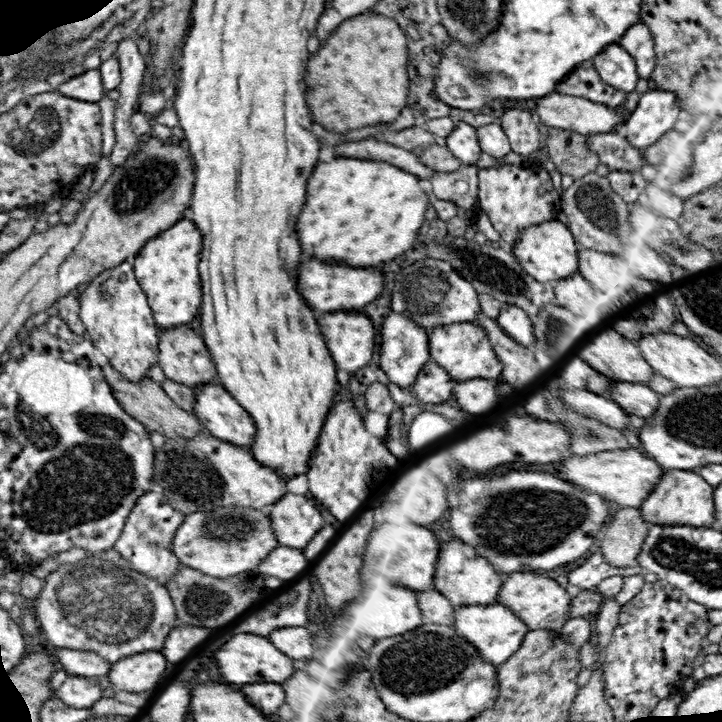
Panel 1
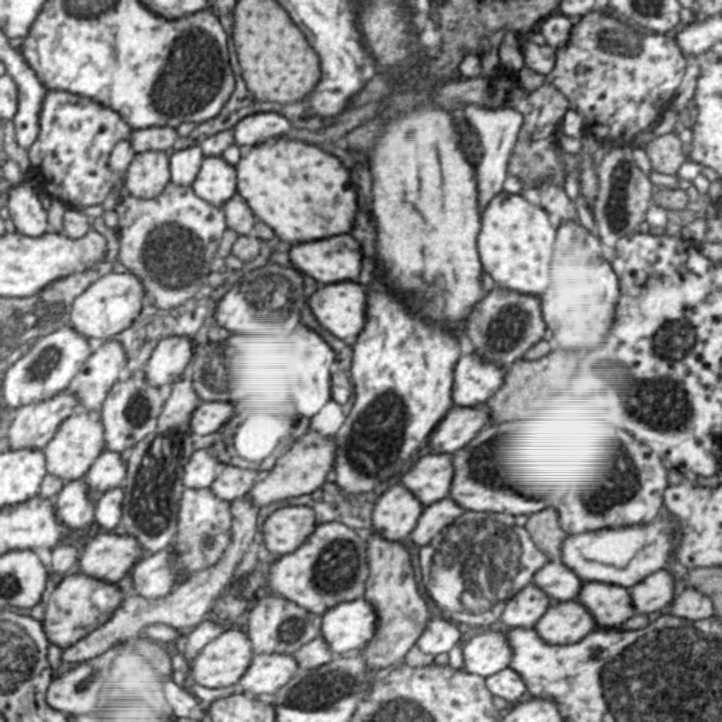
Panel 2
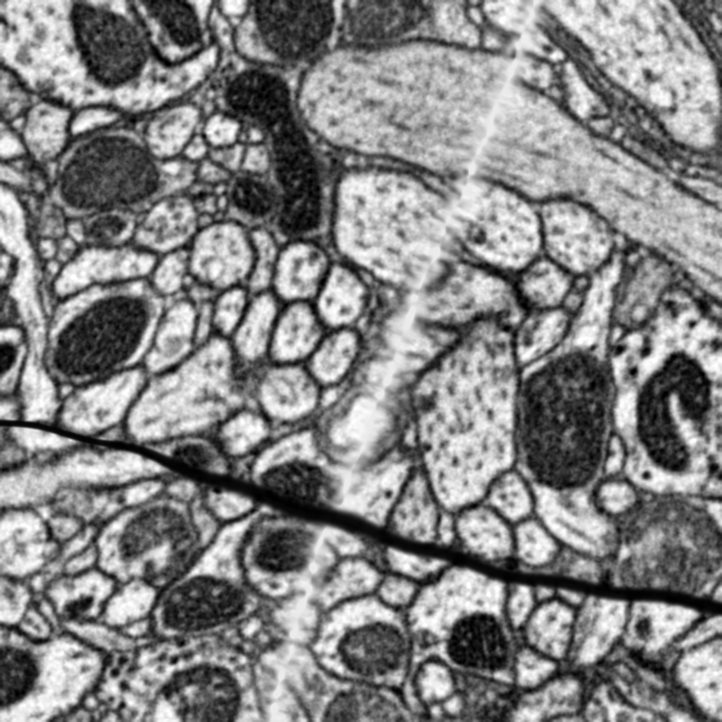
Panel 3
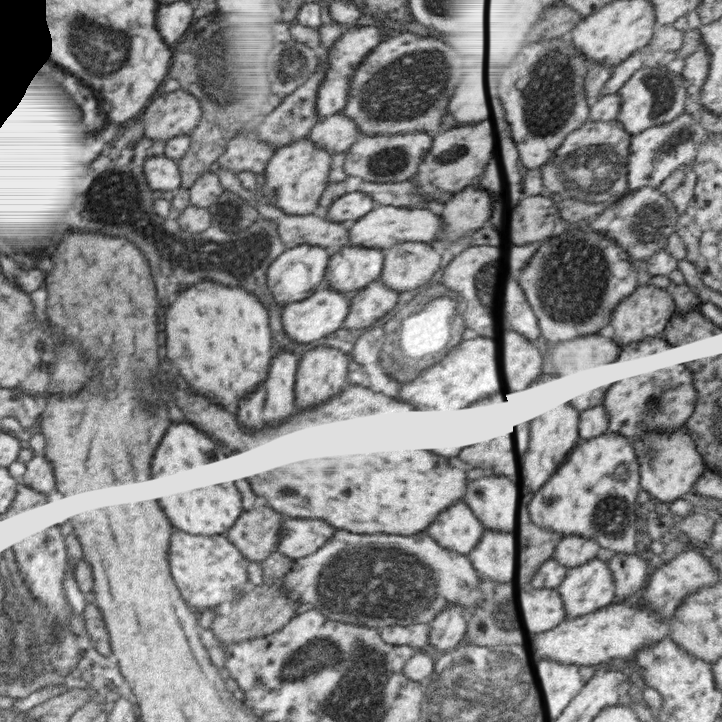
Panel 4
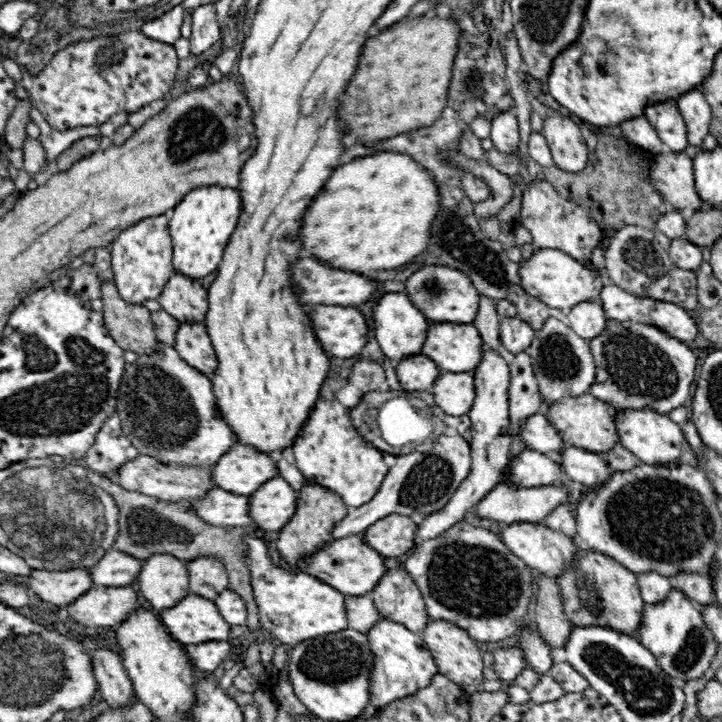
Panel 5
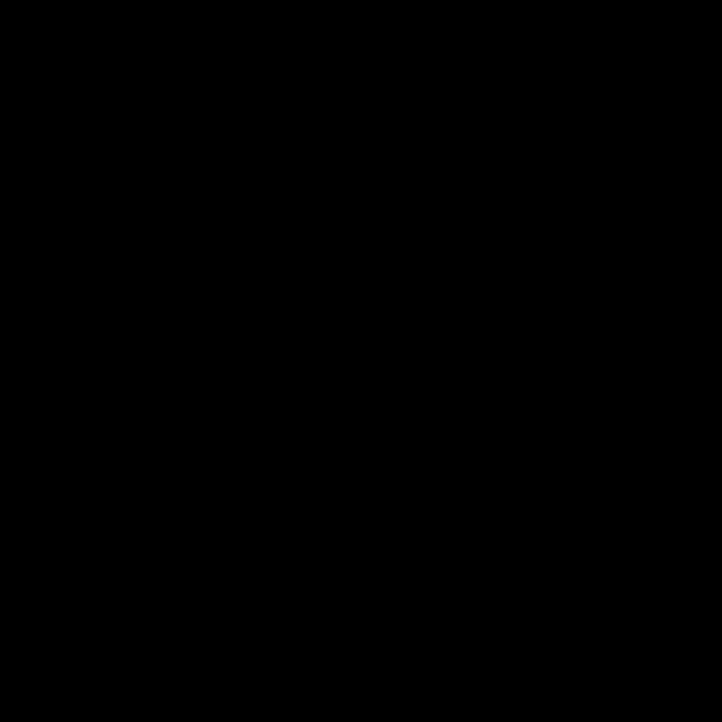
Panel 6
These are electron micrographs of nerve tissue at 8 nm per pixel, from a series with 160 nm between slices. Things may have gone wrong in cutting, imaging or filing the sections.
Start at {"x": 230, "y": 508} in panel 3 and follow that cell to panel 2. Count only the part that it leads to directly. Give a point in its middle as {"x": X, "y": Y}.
{"x": 111, "y": 557}

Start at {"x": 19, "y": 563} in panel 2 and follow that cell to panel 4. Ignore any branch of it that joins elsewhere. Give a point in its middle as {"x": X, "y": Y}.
{"x": 652, "y": 98}

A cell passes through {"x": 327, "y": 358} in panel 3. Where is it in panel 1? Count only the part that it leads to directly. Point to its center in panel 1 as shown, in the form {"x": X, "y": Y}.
{"x": 431, "y": 385}

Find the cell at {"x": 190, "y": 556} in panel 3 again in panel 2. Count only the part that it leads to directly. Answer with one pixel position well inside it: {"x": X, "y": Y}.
{"x": 81, "y": 604}

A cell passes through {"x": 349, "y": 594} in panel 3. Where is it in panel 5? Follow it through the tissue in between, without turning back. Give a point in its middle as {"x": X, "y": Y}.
{"x": 397, "y": 598}

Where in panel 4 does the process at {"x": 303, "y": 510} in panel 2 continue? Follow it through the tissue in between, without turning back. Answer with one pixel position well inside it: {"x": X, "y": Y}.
{"x": 518, "y": 362}

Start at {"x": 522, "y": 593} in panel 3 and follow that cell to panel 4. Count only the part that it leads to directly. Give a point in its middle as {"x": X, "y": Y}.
{"x": 570, "y": 551}

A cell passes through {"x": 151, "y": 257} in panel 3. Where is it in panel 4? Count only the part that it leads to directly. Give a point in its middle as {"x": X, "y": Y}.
{"x": 347, "y": 56}

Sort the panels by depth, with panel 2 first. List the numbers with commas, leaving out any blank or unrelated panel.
2, 1, 5, 4, 3

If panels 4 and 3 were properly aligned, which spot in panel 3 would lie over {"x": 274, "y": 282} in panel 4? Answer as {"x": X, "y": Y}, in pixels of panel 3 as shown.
{"x": 303, "y": 257}

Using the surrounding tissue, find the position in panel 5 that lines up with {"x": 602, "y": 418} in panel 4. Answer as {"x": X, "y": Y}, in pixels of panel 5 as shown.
{"x": 348, "y": 609}

